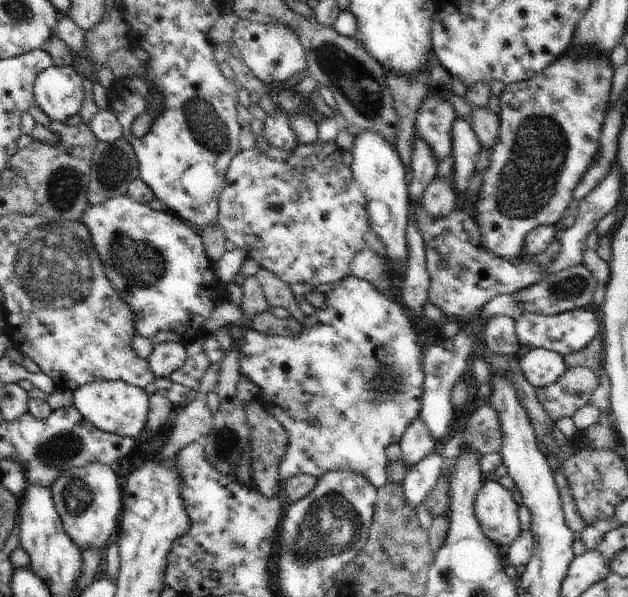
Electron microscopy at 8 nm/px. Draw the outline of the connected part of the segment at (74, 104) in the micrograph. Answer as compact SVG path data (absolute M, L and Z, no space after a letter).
M51 66L37 76L34 101L51 121L65 122L79 114L85 99L82 77L71 66Z

